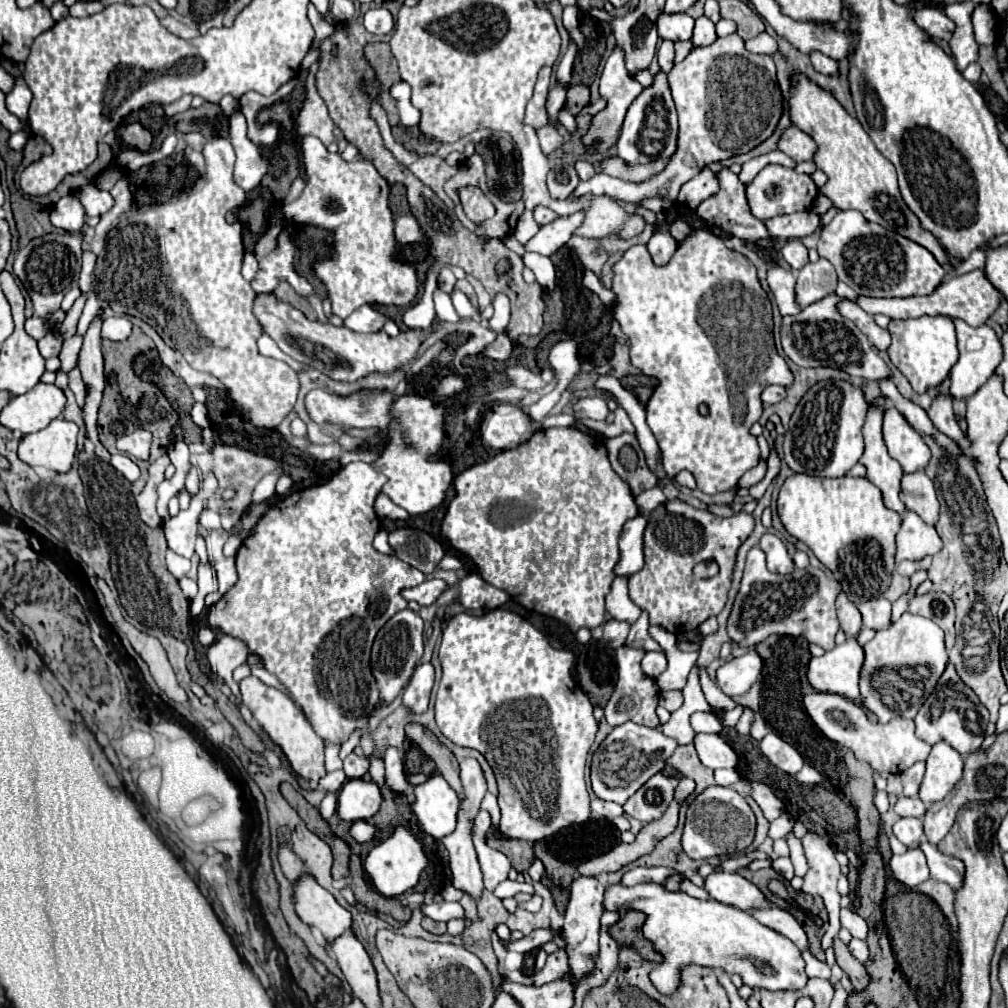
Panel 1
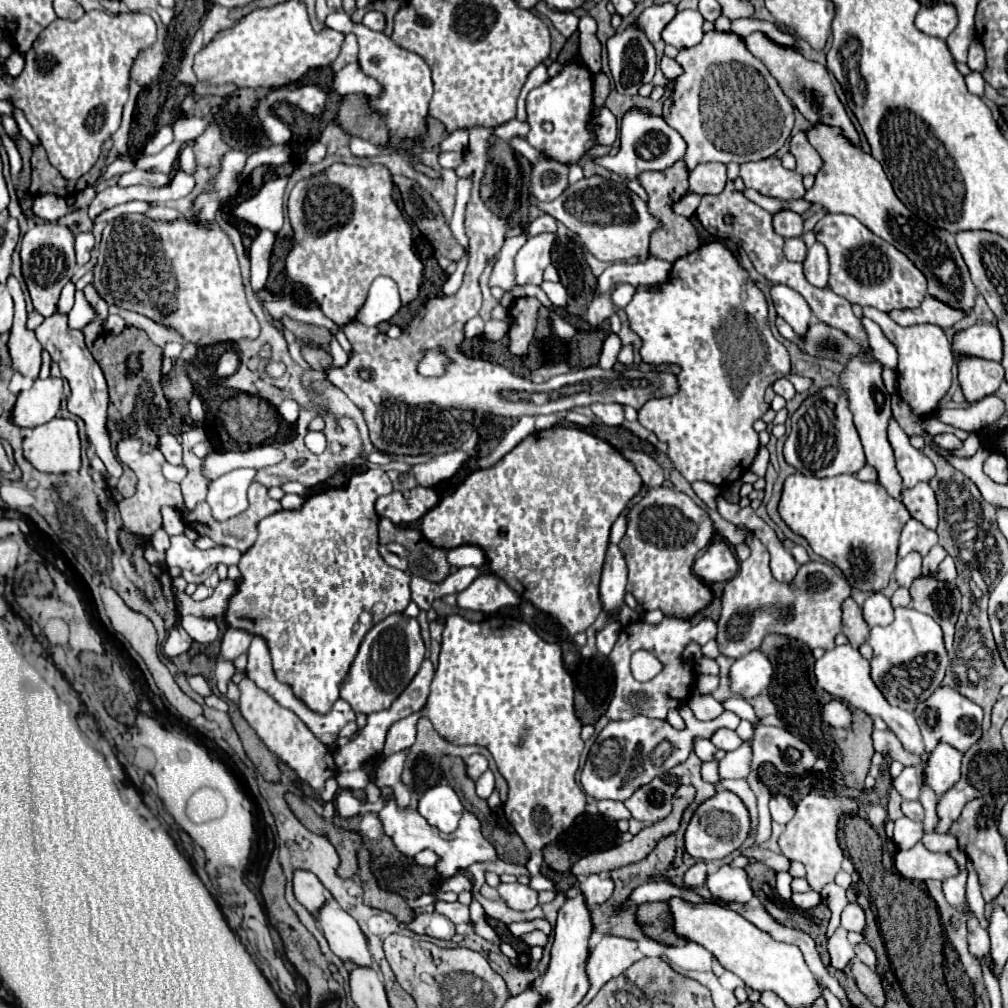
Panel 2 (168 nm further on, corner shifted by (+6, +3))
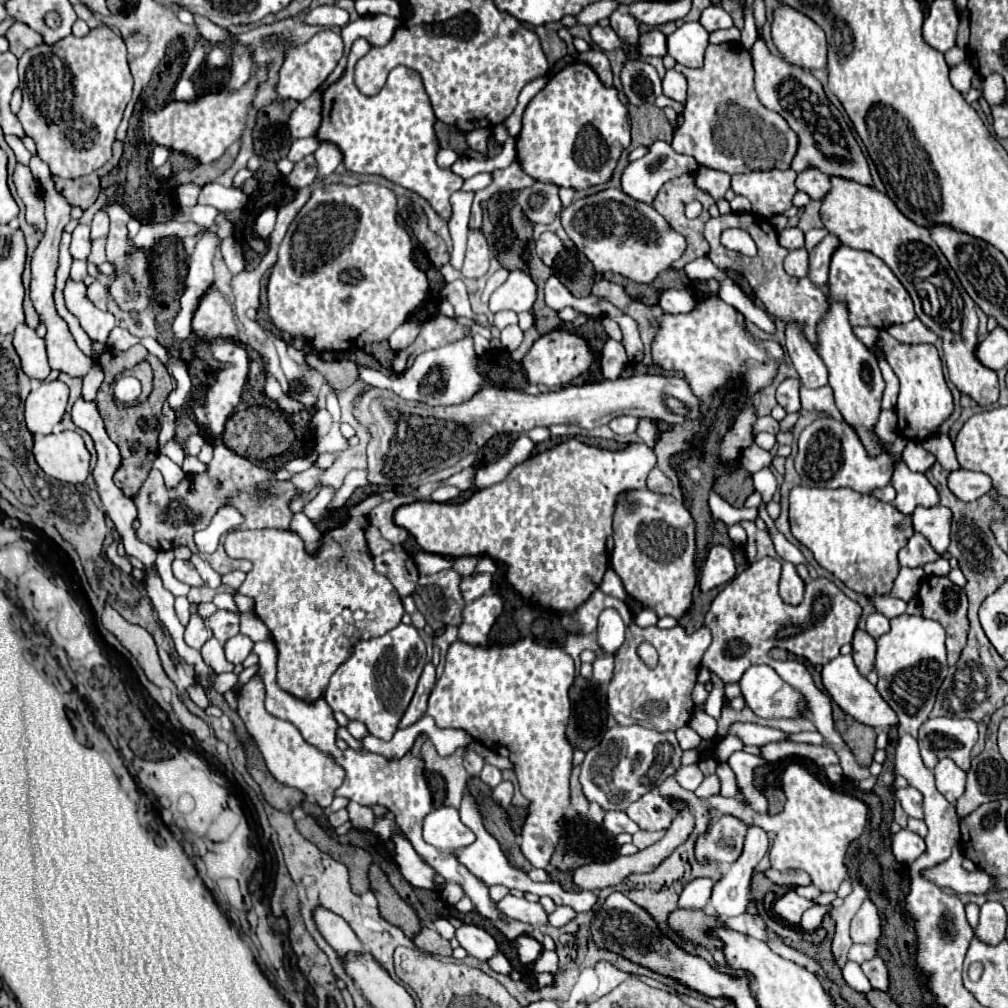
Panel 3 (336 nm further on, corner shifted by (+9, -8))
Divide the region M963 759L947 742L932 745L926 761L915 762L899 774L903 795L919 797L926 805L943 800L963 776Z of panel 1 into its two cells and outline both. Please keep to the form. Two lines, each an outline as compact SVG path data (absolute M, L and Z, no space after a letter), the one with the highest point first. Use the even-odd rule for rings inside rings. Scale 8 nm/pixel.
M947 742L932 745L925 761L925 774L918 791L918 797L929 805L949 794L963 776L964 756Z
M925 761L915 762L912 766L910 766L910 768L907 768L907 770L904 770L904 772L899 774L902 779L902 786L904 786L904 796L909 796L911 798L918 797L918 791L920 789L924 774Z

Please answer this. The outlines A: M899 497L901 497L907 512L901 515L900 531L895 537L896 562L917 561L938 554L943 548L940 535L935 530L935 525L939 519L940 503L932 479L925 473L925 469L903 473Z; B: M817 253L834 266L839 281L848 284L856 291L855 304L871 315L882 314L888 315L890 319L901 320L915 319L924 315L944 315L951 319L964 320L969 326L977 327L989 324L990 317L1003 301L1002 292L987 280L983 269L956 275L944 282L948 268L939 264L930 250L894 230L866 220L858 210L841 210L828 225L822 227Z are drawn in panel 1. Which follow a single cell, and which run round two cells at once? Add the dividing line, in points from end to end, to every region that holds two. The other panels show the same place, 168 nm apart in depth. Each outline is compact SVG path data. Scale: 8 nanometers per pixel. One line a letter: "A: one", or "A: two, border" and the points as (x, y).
A: two, border (907, 511), (915, 511), (927, 523), (934, 526)
B: two, border (942, 280), (928, 294), (904, 297), (857, 295)

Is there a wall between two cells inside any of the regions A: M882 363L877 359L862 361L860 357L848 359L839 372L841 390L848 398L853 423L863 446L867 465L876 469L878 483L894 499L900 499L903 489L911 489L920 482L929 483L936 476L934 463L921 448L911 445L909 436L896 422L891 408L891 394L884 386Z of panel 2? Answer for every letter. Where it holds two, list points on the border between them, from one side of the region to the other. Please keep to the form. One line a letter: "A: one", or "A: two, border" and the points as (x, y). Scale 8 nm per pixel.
A: two, border (893, 417), (887, 424), (886, 438), (891, 447), (895, 468), (901, 478), (903, 488)

